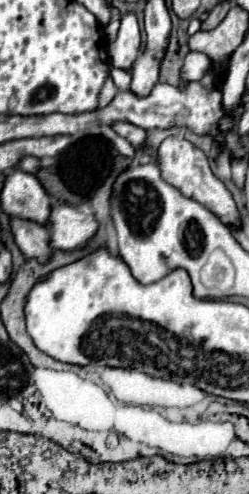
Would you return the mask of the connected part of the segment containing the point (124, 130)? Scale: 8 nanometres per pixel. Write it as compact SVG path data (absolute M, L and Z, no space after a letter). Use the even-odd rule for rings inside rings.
M118 122L112 126L116 134L120 134L122 138L126 138L138 152L144 152L144 154L150 154L152 160L156 162L158 160L158 152L152 150L152 148L144 148L146 144L146 130L144 128L138 128L134 124L128 124L128 122Z

